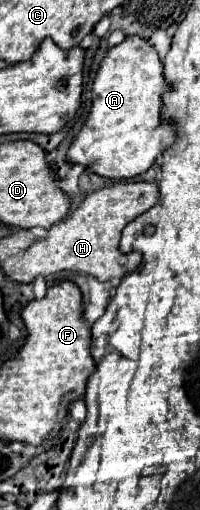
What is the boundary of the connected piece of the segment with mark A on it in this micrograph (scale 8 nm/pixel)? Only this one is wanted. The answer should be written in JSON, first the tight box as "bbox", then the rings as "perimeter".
{"bbox":[68,36,176,180],"perimeter":[[[128,36],[122,44],[110,48],[92,86],[90,116],[72,142],[68,160],[72,164],[84,164],[112,180],[146,172],[156,156],[176,138],[174,122],[162,120],[162,94],[168,90],[170,84],[162,74],[160,56],[148,40]]]}

